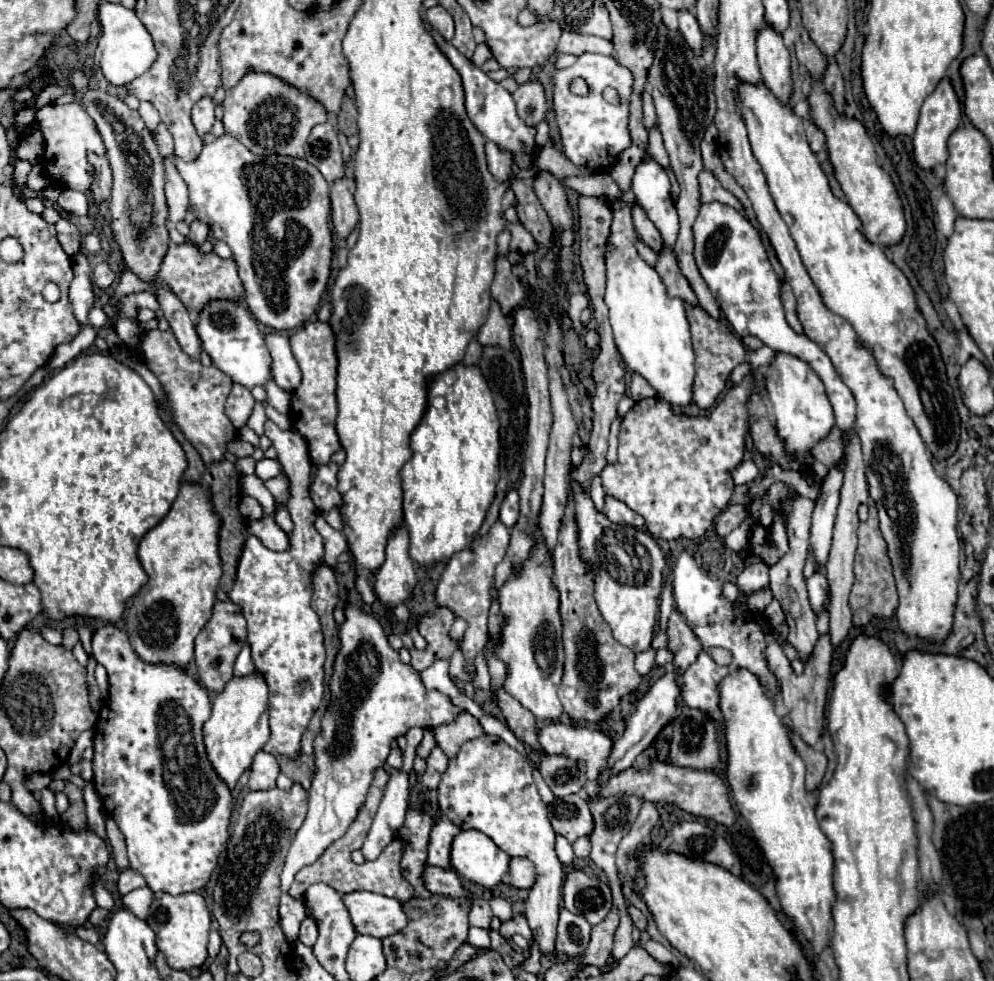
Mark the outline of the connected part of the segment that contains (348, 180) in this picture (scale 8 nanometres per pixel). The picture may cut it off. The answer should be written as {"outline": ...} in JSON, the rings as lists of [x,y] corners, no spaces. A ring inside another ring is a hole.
{"outline":[[[344,176],[332,184],[332,222],[338,238],[348,238],[348,234],[358,224],[358,208],[354,202],[354,178]]]}

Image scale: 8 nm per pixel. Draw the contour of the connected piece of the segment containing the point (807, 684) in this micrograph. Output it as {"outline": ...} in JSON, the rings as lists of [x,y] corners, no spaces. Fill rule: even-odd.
{"outline":[[[762,620],[762,626],[766,628],[766,648],[764,658],[768,662],[770,672],[776,676],[780,684],[780,694],[784,698],[784,704],[788,708],[788,716],[792,720],[794,732],[808,744],[816,746],[816,742],[822,736],[824,730],[824,706],[826,706],[826,694],[828,694],[828,682],[830,682],[830,662],[832,662],[832,644],[828,636],[820,636],[818,648],[814,648],[814,656],[810,656],[806,668],[801,676],[794,674],[790,661],[784,654],[782,647],[776,641],[772,628],[766,620]]]}

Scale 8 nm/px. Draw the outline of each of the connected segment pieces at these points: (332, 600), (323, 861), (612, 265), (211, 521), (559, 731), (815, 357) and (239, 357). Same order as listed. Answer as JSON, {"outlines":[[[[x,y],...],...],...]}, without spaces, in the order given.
{"outlines":[[[[320,566],[314,574],[314,596],[312,596],[312,608],[320,616],[326,650],[328,654],[336,656],[340,650],[340,638],[338,638],[338,624],[334,622],[334,608],[338,604],[338,584],[334,570],[328,566]]],[[[378,768],[374,772],[374,778],[372,778],[372,784],[370,784],[366,802],[358,810],[358,816],[354,818],[354,822],[350,824],[350,828],[346,830],[346,834],[340,840],[336,840],[334,844],[330,844],[330,848],[326,848],[326,852],[314,864],[310,864],[310,866],[306,866],[302,870],[302,900],[306,896],[308,886],[318,884],[318,882],[324,882],[324,884],[332,886],[338,894],[350,894],[350,892],[356,892],[356,890],[368,890],[368,892],[392,896],[392,898],[398,898],[398,900],[404,898],[402,902],[406,902],[406,900],[410,900],[414,896],[412,884],[406,882],[402,878],[402,874],[400,874],[400,860],[402,860],[402,850],[404,850],[404,842],[402,840],[394,840],[390,846],[384,848],[384,852],[380,854],[380,858],[376,858],[372,862],[364,862],[364,864],[358,866],[358,864],[354,864],[350,860],[350,854],[354,850],[360,850],[364,838],[368,836],[368,830],[372,826],[372,820],[376,816],[378,804],[380,804],[382,794],[384,794],[384,784],[386,784],[386,770]]],[[[612,200],[612,230],[606,240],[606,306],[610,308],[610,324],[614,330],[616,348],[624,366],[640,376],[658,392],[658,398],[670,406],[690,406],[694,402],[694,350],[690,342],[690,328],[684,314],[684,302],[666,296],[658,272],[650,268],[636,252],[632,212],[622,200]]],[[[184,482],[166,518],[140,540],[138,558],[150,580],[132,598],[132,606],[126,618],[130,644],[140,660],[148,664],[172,664],[180,670],[186,670],[194,658],[194,638],[212,616],[218,580],[222,576],[222,564],[218,560],[218,524],[220,520],[212,512],[210,496],[204,494],[202,486]]],[[[548,722],[538,730],[538,742],[546,754],[566,756],[586,764],[588,780],[598,780],[608,766],[612,740],[598,730],[586,726],[568,726],[562,722]]],[[[720,202],[702,204],[700,214],[694,222],[694,258],[704,282],[708,284],[718,308],[726,316],[732,330],[742,338],[756,336],[772,350],[804,360],[826,386],[828,400],[834,408],[836,426],[842,432],[854,430],[854,396],[834,372],[830,358],[810,338],[796,334],[788,326],[780,302],[778,276],[768,262],[766,248],[752,222],[732,206]]],[[[214,300],[204,306],[198,318],[198,336],[202,348],[210,354],[212,362],[232,378],[232,382],[246,388],[264,386],[272,378],[272,358],[264,342],[264,334],[258,330],[252,314],[240,302]]]]}

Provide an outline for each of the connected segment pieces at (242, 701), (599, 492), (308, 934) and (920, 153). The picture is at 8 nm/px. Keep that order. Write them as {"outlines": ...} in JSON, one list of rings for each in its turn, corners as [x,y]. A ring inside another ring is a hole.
{"outlines":[[[[254,670],[248,676],[234,676],[226,688],[212,702],[212,716],[204,724],[204,744],[214,770],[226,784],[236,786],[244,770],[252,766],[256,752],[264,748],[270,738],[268,726],[268,684],[262,672]]],[[[594,476],[592,480],[590,480],[590,496],[592,496],[592,500],[594,500],[594,504],[596,504],[596,510],[602,510],[604,508],[604,488],[602,488],[602,482],[600,482],[600,478],[598,476]]],[[[306,918],[302,924],[300,924],[300,942],[304,946],[314,946],[316,944],[316,938],[318,938],[318,928],[316,928],[316,922]]],[[[946,76],[946,78],[940,80],[940,84],[934,88],[934,92],[924,100],[922,114],[920,114],[916,132],[914,132],[914,158],[916,158],[920,168],[932,170],[936,164],[942,164],[948,158],[946,142],[948,142],[950,134],[958,128],[960,114],[962,114],[960,100],[958,100],[958,96],[954,92],[954,86],[952,86],[950,78]]]]}

